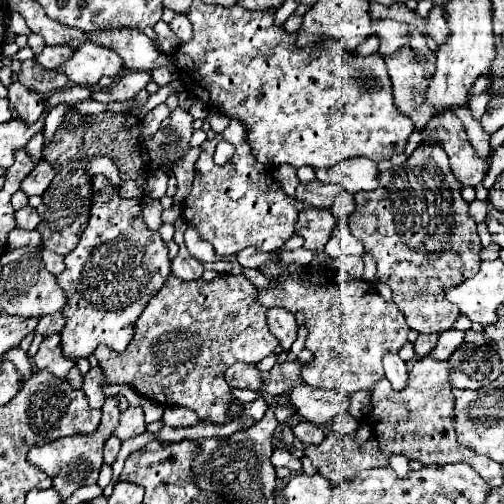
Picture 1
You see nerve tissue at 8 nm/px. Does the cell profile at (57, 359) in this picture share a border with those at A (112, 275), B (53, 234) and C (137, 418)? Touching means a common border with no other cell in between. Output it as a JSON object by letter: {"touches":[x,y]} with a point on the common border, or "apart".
{"A":{"touches":[62,349]},"B":"apart","C":"apart"}

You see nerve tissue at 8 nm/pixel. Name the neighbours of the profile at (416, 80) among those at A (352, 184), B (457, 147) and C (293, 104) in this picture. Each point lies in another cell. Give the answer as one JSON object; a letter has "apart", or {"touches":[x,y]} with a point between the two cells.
{"A":"apart","B":{"touches":[427,123]},"C":{"touches":[393,97]}}

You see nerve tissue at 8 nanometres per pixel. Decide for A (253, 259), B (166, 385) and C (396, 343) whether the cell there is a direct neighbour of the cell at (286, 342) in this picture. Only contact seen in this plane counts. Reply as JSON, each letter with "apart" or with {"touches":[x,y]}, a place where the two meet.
{"A":"apart","B":{"touches":[269,329]},"C":{"touches":[283,308]}}

